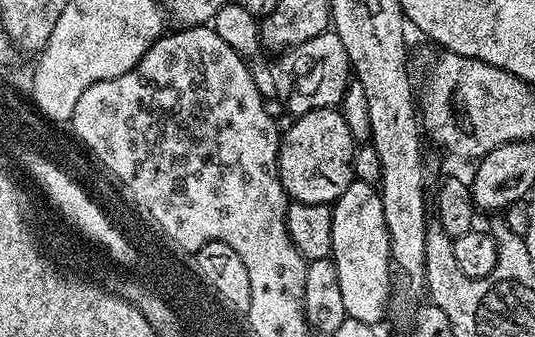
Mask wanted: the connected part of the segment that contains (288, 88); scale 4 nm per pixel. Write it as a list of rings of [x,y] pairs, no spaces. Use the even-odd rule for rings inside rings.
[[[329,30],[302,42],[298,46],[287,49],[284,56],[276,64],[276,92],[284,99],[286,107],[292,111],[293,117],[306,114],[315,108],[331,108],[339,105],[344,92],[348,88],[350,69],[348,67],[348,55],[342,46],[342,42],[336,38],[335,31]]]

